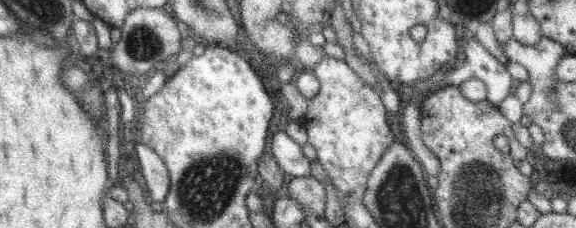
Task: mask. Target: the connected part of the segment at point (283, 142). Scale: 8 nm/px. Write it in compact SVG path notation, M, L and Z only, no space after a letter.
M286 131L273 134L271 153L284 173L293 177L310 177L312 175L312 161L304 155L302 146Z

